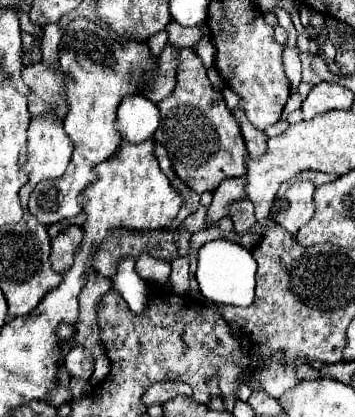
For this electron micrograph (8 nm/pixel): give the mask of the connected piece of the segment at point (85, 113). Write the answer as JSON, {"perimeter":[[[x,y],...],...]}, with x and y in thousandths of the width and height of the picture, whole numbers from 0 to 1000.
{"perimeter":[[[237,41],[180,65],[180,94],[169,103],[169,165],[186,180],[186,237],[197,257],[180,285],[180,309],[208,343],[208,367],[169,429],[107,439],[85,468],[85,511],[130,540],[208,520],[231,506],[225,463],[259,439],[259,429],[270,429],[265,396],[315,376],[344,338],[321,300],[327,257],[355,228],[389,223],[411,180],[439,165],[439,137],[428,137],[411,103],[332,103],[304,70],[287,70]]]}

